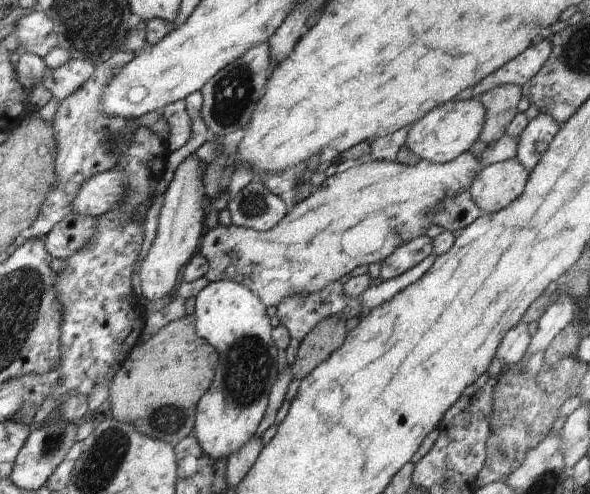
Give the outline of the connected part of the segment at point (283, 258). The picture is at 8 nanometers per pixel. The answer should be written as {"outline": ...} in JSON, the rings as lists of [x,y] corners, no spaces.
{"outline":[[[469,151],[451,162],[431,163],[421,159],[413,166],[397,161],[367,159],[359,166],[347,171],[340,170],[334,176],[327,177],[313,194],[289,210],[277,227],[262,232],[220,224],[205,231],[197,253],[207,260],[208,272],[205,276],[209,283],[234,281],[253,292],[266,308],[277,307],[289,296],[325,289],[357,267],[383,262],[401,244],[426,235],[431,226],[437,225],[435,208],[439,207],[443,198],[469,190],[471,182],[484,167]]]}

